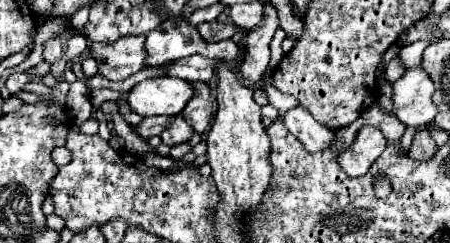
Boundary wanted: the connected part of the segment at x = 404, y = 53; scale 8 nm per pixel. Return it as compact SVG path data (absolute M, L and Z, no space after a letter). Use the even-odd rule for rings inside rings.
M413 43L407 47L401 47L399 51L399 61L403 65L403 69L413 69L417 65L421 65L421 53L429 43Z

